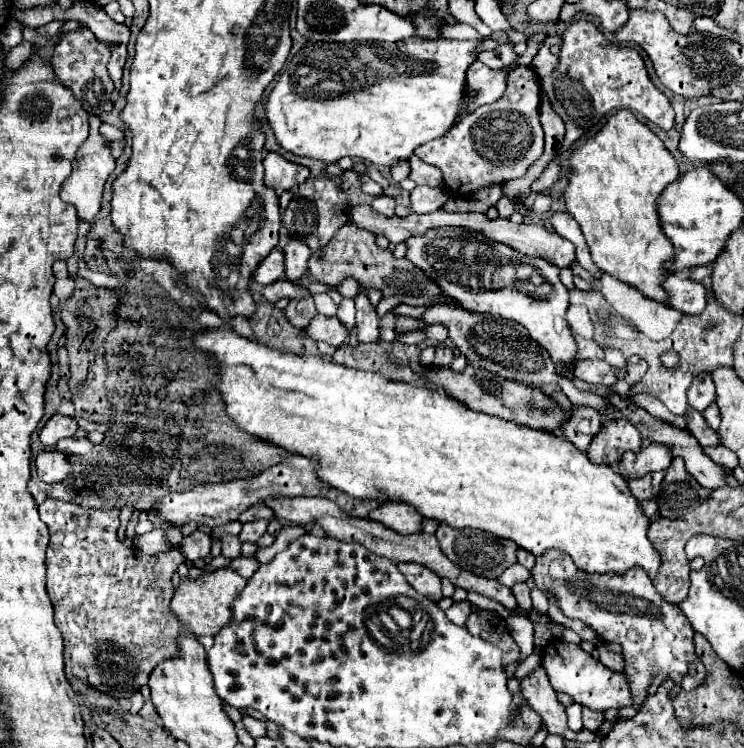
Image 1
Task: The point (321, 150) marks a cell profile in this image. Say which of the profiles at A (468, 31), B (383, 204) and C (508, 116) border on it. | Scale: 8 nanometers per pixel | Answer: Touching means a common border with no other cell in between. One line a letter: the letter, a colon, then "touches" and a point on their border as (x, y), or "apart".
A: touches (461, 40)
B: apart
C: touches (437, 137)

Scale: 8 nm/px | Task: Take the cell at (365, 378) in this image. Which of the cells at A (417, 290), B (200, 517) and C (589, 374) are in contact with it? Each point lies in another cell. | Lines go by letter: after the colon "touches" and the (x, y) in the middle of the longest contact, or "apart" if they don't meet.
A: apart
B: touches (327, 483)
C: apart

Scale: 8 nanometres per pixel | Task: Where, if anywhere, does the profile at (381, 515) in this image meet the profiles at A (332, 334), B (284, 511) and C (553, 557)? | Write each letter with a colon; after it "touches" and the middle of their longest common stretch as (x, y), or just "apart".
A: apart
B: touches (391, 528)
C: apart

